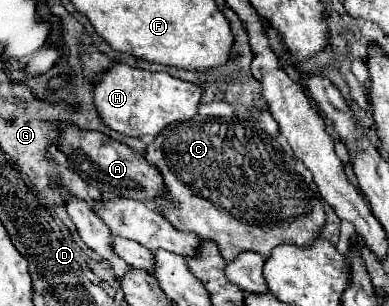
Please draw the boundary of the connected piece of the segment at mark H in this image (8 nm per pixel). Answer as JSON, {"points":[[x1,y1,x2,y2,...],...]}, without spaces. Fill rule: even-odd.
{"points":[[115,64,103,70,101,78,93,84,93,104,101,122,125,136,157,136,167,124,193,118,199,100,199,86,177,80,167,72,133,70,127,64]]}

